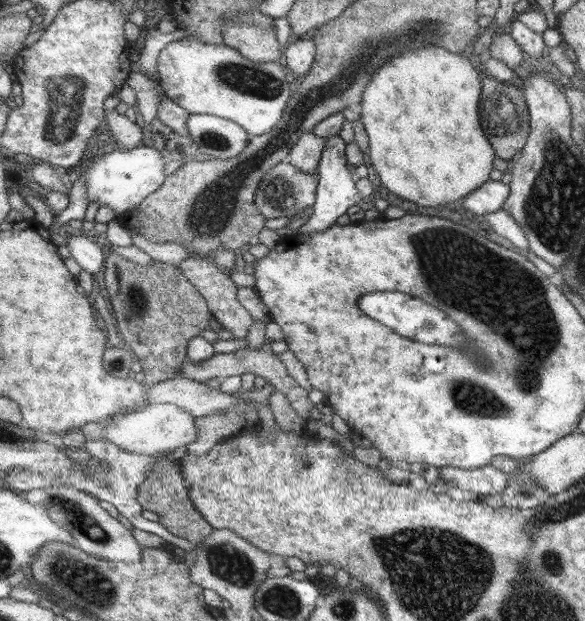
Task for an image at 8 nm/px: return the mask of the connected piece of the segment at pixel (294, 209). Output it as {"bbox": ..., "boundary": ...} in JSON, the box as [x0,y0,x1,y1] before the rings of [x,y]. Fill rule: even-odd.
{"bbox":[253,160,317,218],"boundary":[[[287,160],[276,163],[265,172],[265,176],[257,184],[257,192],[254,194],[253,203],[257,205],[262,216],[268,218],[295,218],[308,206],[316,202],[317,170],[313,173],[305,173],[291,165]]]}

